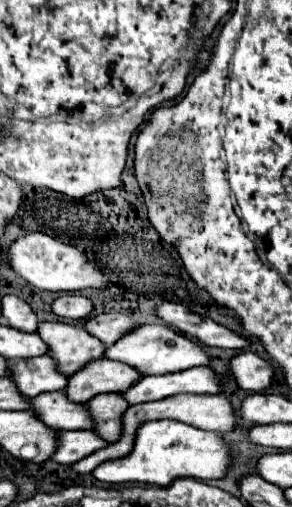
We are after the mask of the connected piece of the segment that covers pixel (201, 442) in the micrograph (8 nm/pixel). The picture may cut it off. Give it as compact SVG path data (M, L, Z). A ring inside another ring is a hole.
M146 421L136 429L134 447L126 457L110 459L100 463L92 475L98 481L106 483L150 483L166 487L174 479L192 477L192 479L220 479L228 469L230 447L218 433L202 431L180 421Z

